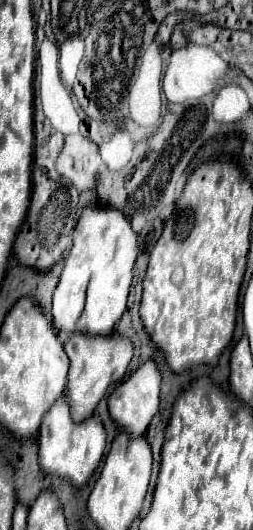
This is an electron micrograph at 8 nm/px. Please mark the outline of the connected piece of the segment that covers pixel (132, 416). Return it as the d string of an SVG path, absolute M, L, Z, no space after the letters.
M145 361L109 395L107 401L109 401L109 413L111 413L113 421L121 429L127 429L131 435L143 435L147 431L149 421L153 419L153 415L159 409L159 385L161 385L161 373L159 373L155 361Z

